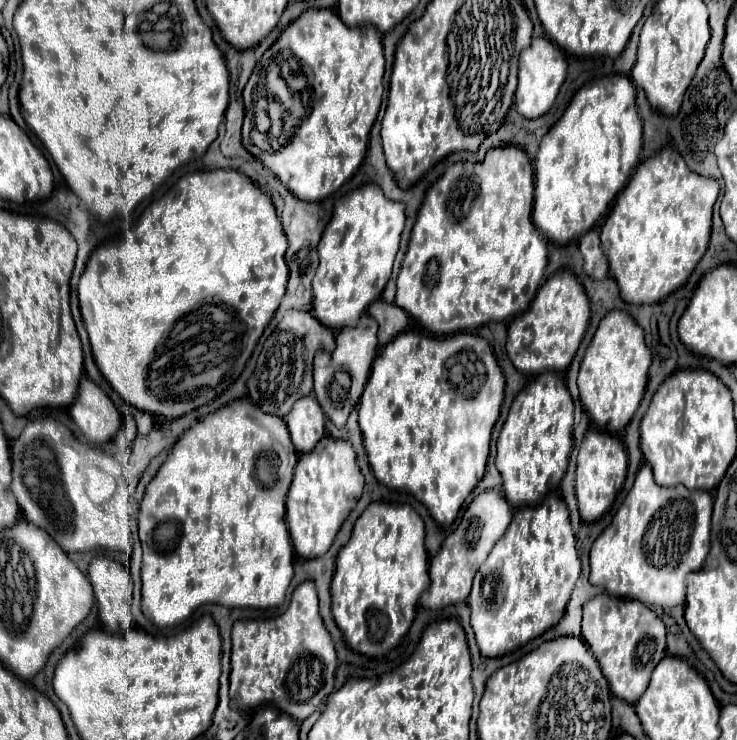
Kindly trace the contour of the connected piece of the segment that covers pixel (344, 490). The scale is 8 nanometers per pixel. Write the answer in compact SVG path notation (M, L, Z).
M325 436L311 452L301 454L287 494L287 526L297 556L323 556L333 544L339 526L357 504L361 492L363 474L355 462L355 450L347 440Z

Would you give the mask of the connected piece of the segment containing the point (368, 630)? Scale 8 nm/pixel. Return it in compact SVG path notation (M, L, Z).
M371 502L355 520L349 542L339 550L331 582L333 618L355 652L379 656L407 634L421 592L427 588L425 526L409 504Z

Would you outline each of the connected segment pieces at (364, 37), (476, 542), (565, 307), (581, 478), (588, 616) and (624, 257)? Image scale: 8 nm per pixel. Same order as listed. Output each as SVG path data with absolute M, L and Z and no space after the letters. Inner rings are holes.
M331 8L305 10L277 38L273 46L291 48L307 70L309 114L279 150L261 150L251 140L253 120L243 128L245 148L259 158L299 200L323 200L349 180L365 158L371 126L383 98L383 46L381 34L371 24L349 28Z
M493 488L483 490L465 510L463 518L459 520L457 528L445 538L437 554L429 562L429 576L431 584L427 592L421 596L421 606L425 608L443 608L449 604L457 604L467 600L471 592L473 576L479 568L479 564L487 558L491 548L505 536L509 524L511 524L511 508L507 498Z
M571 270L555 272L543 282L531 308L513 318L507 334L507 354L519 372L539 374L543 370L565 372L571 364L589 324L589 296Z
M589 430L577 454L577 502L585 522L597 520L613 504L627 474L627 454L621 440L609 432Z
M607 594L591 598L583 606L581 638L595 654L611 692L617 698L635 704L649 684L649 676L657 662L665 656L665 624L663 620L637 600L613 598Z
M671 146L657 150L651 158L637 166L627 188L619 192L613 208L609 210L601 226L601 248L609 260L609 272L617 280L625 302L659 302L659 298L665 298L689 278L689 274L707 250L711 232L711 210L717 194L717 180L693 174Z

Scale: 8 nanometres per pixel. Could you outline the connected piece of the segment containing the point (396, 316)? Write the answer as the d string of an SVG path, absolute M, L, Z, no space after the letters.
M383 298L375 300L369 308L367 314L373 316L379 324L379 344L385 346L387 342L391 342L391 338L395 338L399 332L405 330L409 316L407 312L403 312L399 306L385 302Z

